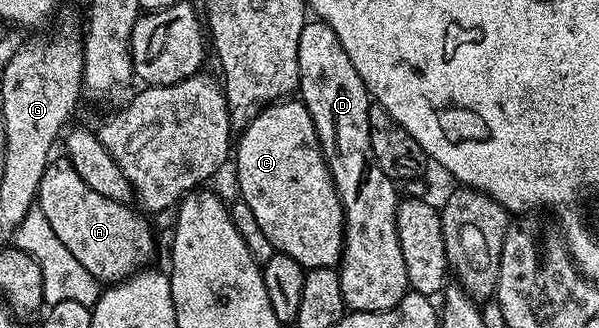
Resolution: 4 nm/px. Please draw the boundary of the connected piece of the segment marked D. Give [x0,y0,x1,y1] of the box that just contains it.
[297,19,410,312]

